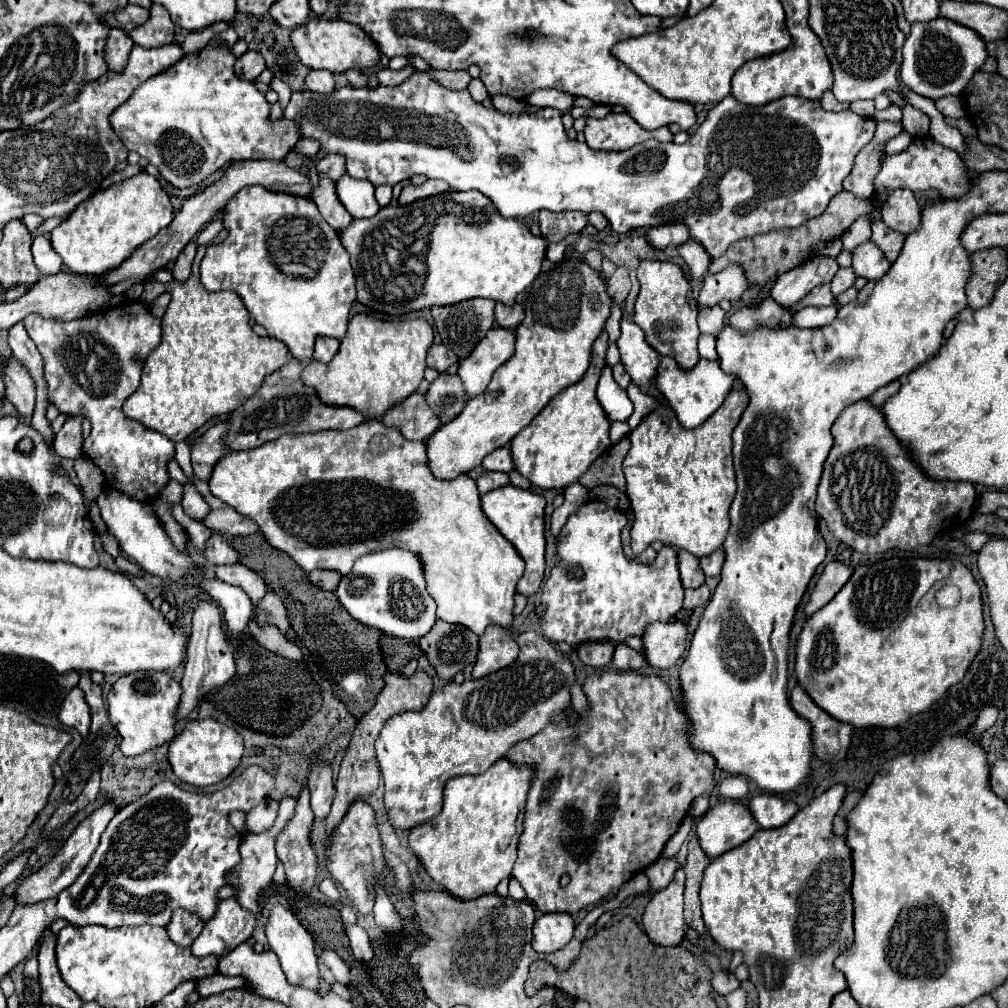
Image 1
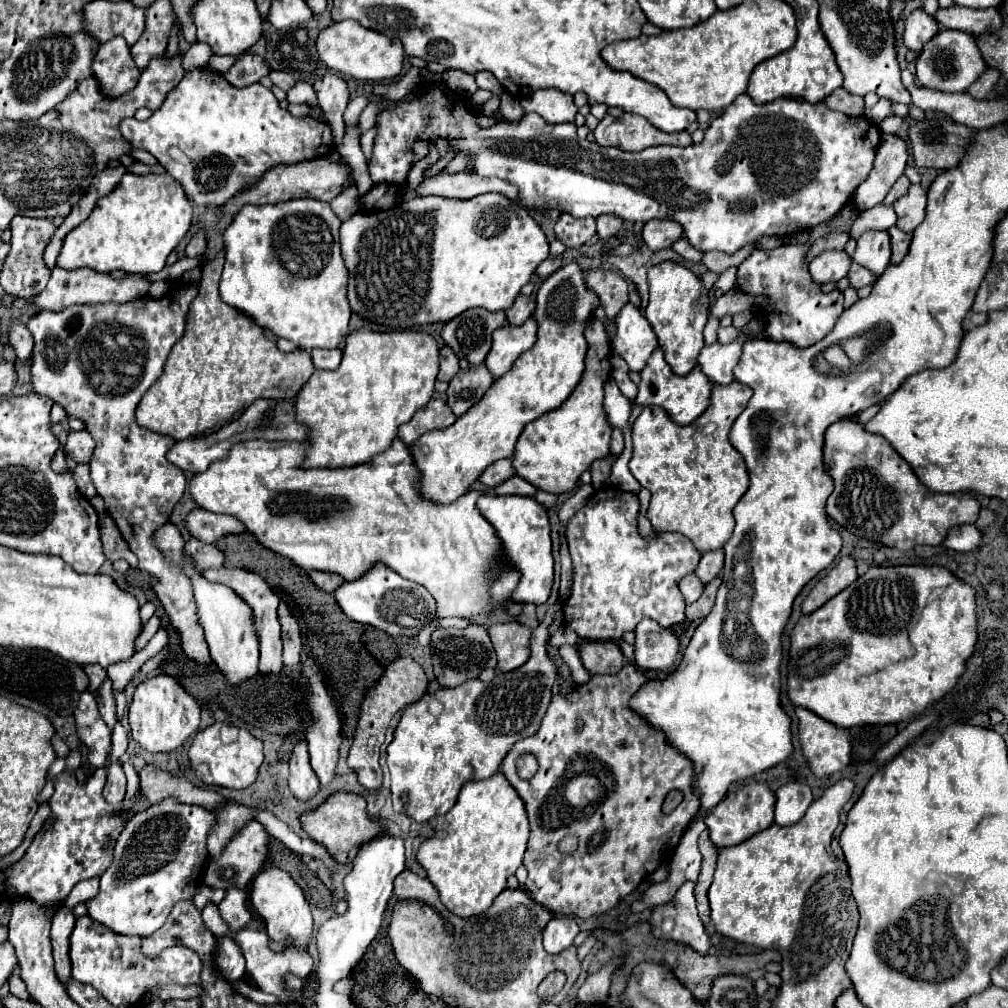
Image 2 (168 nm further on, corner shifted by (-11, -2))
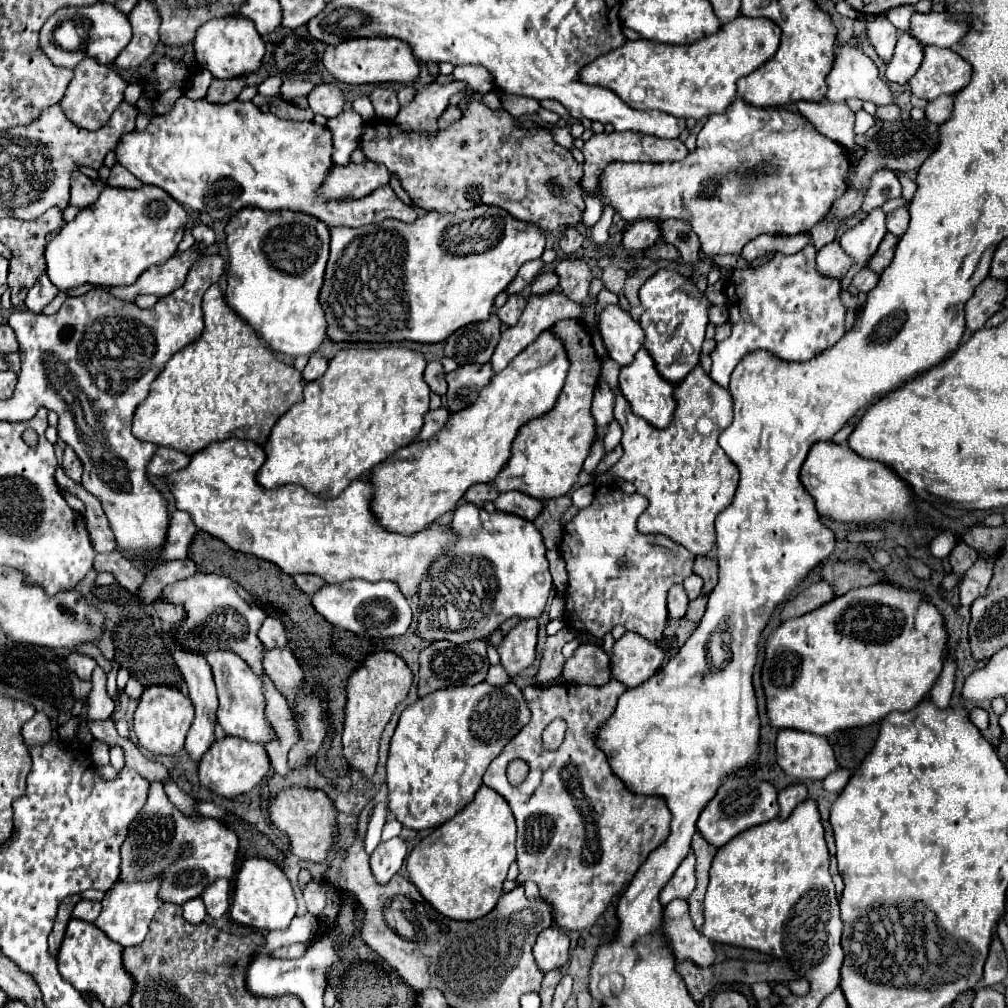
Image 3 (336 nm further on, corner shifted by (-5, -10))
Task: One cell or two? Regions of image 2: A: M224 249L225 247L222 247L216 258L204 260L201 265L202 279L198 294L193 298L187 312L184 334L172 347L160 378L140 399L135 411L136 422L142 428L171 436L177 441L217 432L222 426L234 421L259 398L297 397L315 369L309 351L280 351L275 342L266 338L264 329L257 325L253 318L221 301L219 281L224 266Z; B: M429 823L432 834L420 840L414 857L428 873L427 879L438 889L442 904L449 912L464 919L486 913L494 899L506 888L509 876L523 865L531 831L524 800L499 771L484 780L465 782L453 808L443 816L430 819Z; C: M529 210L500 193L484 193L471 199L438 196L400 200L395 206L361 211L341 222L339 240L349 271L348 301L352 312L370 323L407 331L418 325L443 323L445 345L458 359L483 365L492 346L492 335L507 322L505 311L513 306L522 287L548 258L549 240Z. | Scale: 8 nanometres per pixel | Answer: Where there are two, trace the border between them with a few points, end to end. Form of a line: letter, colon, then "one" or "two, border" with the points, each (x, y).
A: one
B: one
C: two, border (504, 311), (490, 311), (478, 306), (471, 307), (443, 323)

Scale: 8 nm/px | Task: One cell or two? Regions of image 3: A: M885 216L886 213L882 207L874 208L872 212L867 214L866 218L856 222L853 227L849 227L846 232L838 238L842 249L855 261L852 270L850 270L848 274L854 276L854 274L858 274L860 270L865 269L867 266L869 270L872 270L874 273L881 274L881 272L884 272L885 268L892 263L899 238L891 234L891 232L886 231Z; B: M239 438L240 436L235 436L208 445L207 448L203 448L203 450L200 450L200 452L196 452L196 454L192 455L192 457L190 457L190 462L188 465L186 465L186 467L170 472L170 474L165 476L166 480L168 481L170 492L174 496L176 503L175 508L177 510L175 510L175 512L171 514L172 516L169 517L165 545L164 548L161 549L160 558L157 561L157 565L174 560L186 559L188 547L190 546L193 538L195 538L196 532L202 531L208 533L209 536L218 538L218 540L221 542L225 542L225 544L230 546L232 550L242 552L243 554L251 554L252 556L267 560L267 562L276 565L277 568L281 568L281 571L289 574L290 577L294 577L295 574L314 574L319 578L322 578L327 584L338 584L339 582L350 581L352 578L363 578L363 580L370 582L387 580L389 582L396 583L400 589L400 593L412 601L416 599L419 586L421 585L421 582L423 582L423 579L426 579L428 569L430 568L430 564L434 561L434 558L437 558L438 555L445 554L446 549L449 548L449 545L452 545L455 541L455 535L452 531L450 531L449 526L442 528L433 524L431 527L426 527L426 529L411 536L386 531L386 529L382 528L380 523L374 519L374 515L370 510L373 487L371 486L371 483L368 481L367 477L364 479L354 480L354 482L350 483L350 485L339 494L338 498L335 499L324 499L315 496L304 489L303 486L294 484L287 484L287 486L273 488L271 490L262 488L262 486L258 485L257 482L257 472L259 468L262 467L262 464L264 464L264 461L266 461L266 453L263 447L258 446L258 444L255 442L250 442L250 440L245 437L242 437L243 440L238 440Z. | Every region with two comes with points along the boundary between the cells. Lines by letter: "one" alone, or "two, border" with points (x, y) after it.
A: two, border (886, 231), (869, 258), (868, 265)
B: two, border (177, 510), (185, 510), (197, 530)

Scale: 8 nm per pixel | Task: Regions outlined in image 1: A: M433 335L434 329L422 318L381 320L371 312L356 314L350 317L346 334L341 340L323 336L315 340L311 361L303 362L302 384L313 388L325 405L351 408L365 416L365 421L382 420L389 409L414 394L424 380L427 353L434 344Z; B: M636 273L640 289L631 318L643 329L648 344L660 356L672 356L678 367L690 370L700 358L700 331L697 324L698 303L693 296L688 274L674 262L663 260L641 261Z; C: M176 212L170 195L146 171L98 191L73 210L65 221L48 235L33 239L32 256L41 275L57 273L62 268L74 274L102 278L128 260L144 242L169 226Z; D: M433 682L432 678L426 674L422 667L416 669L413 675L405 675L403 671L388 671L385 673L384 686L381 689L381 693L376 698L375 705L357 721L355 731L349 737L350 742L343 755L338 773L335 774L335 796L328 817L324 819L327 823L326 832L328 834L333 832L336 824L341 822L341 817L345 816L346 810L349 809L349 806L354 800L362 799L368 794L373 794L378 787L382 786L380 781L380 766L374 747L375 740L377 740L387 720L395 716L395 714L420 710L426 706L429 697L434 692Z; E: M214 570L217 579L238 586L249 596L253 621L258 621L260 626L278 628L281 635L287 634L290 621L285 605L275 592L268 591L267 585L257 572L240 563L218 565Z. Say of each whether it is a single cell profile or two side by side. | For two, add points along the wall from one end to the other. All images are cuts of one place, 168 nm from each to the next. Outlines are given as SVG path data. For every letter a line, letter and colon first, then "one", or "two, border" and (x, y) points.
A: two, border (340, 340), (336, 353), (327, 363), (316, 360), (311, 361)
B: one
C: two, border (48, 235), (49, 243), (64, 267)
D: one
E: two, border (268, 591), (259, 600), (256, 607), (256, 620)

